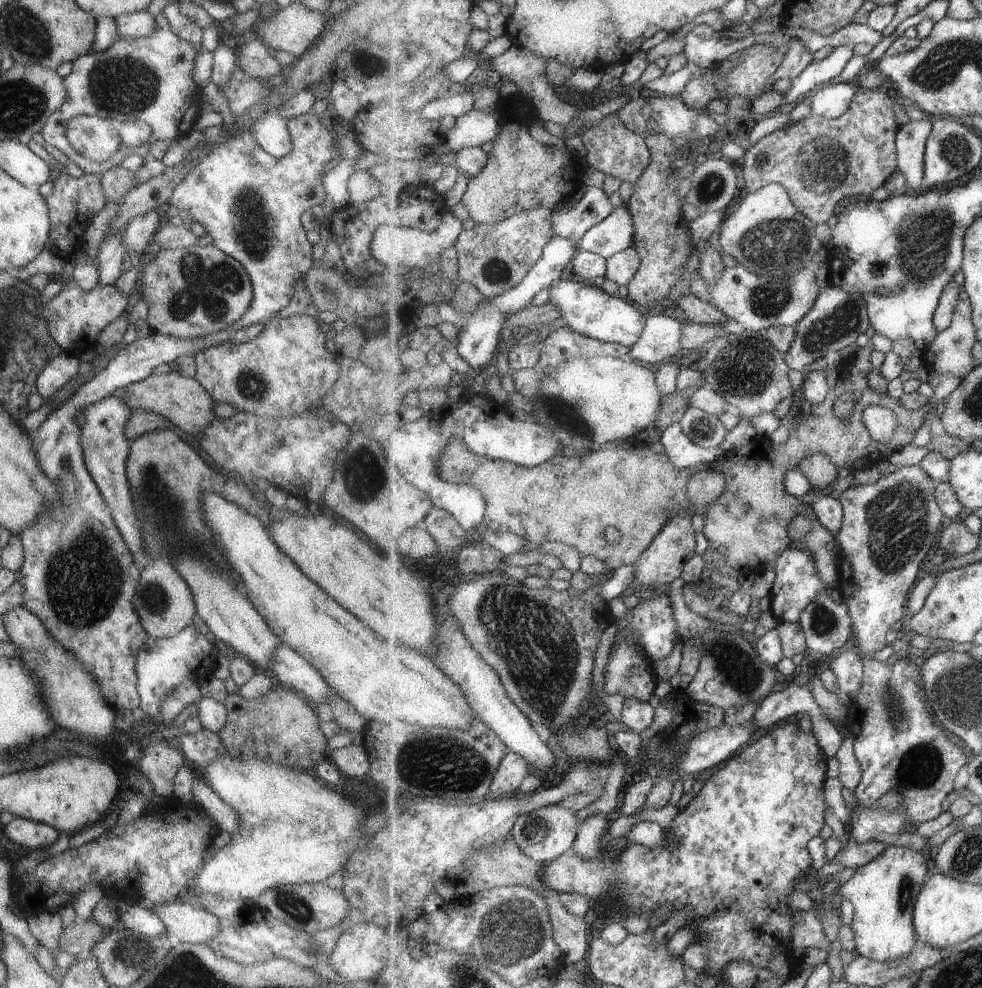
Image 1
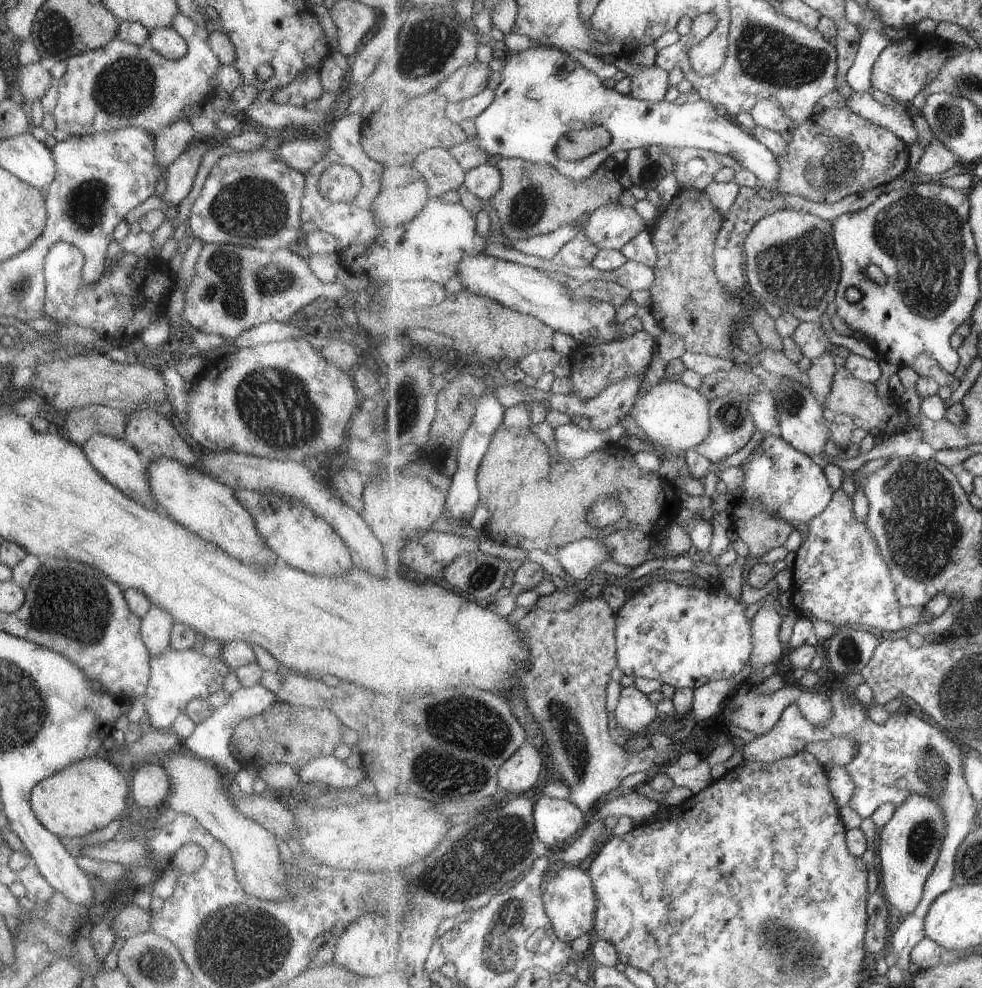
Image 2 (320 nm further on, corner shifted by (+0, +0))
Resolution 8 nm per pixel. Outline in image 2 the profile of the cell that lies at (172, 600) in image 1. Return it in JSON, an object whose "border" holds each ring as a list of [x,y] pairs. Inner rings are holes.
{"border":[[[153,604],[149,606],[149,610],[140,619],[139,626],[139,636],[147,648],[148,656],[159,656],[168,648],[172,626],[173,620],[165,610]]]}

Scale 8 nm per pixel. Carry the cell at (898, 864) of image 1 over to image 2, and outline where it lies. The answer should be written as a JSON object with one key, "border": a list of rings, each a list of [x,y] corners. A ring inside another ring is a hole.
{"border":[[[911,794],[904,804],[898,807],[895,815],[879,833],[879,858],[881,860],[879,887],[887,902],[901,914],[899,921],[916,912],[929,874],[935,870],[937,860],[945,840],[945,810],[943,806],[929,798]]]}

